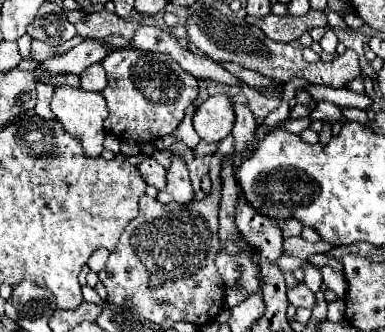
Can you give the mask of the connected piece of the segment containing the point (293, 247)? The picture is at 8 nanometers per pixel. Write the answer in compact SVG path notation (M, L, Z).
M290 237L290 239L284 241L284 253L292 255L292 257L302 257L302 259L308 259L310 255L324 253L328 249L332 249L332 247L328 243L324 243L324 241L320 241L320 243L308 243L302 237Z

